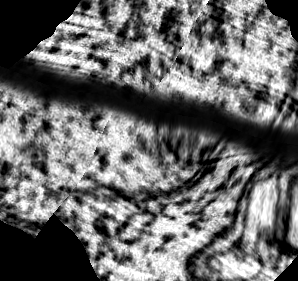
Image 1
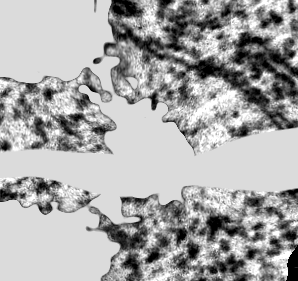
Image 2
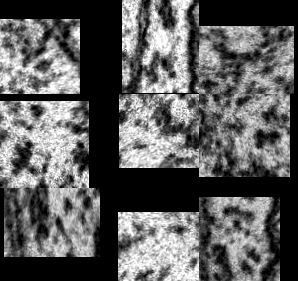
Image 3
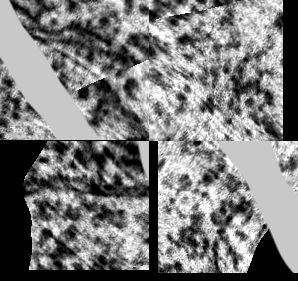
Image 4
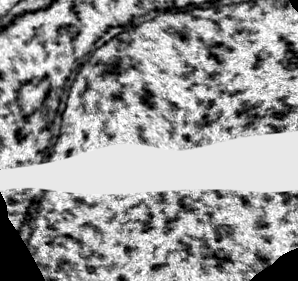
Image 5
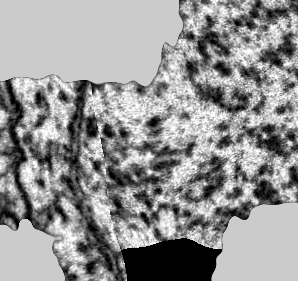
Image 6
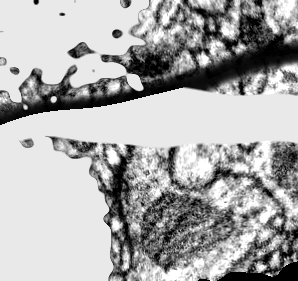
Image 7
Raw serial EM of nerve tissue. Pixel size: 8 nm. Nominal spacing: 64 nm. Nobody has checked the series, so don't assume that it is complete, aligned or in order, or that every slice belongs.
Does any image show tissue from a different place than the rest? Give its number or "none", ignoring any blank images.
7

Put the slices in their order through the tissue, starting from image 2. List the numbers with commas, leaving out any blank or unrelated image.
2, 4, 3, 6, 1, 5

